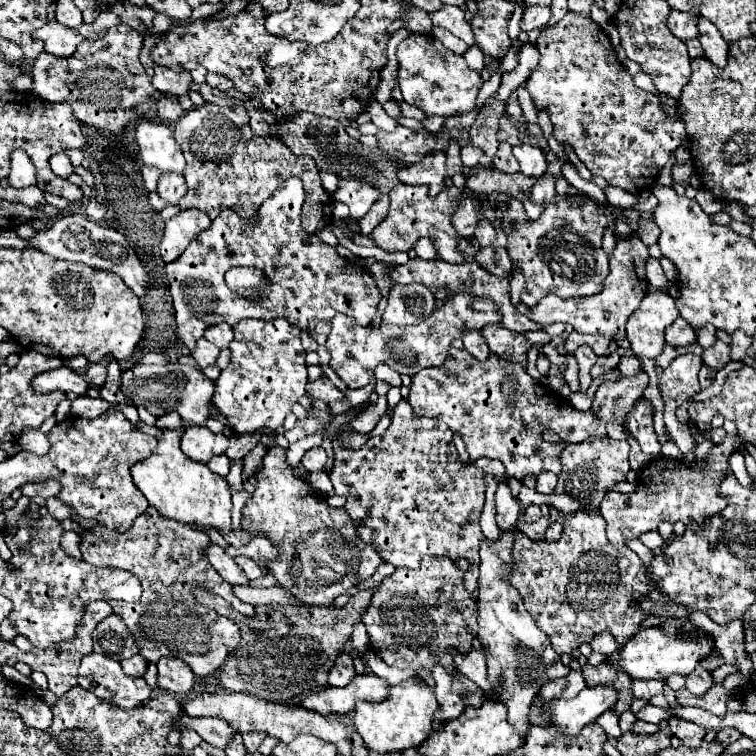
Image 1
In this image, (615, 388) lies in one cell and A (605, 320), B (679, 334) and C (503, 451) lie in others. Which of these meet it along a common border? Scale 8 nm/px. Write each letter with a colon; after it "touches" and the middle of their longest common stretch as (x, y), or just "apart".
A: apart
B: apart
C: touches (596, 416)

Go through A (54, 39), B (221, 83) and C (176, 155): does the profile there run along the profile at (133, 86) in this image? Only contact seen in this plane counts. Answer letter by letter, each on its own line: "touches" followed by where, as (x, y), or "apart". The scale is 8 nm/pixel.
A: touches (64, 56)
B: apart
C: touches (146, 118)

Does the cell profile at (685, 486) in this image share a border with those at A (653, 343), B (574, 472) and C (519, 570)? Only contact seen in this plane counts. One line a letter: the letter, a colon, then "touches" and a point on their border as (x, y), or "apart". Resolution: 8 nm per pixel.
A: apart
B: touches (602, 498)
C: touches (606, 532)

